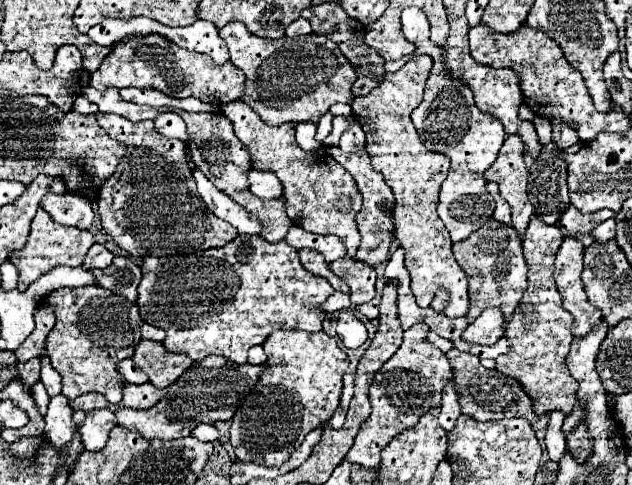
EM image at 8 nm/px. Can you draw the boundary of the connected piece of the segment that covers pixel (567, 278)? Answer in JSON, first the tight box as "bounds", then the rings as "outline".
{"bounds":[554,238,600,338],"outline":[[[564,238],[558,254],[556,254],[556,270],[554,270],[554,280],[558,286],[560,296],[564,298],[564,308],[574,316],[572,324],[572,334],[574,338],[586,336],[594,326],[600,324],[600,310],[594,308],[586,294],[584,294],[584,284],[582,284],[582,242],[574,238]]]}

